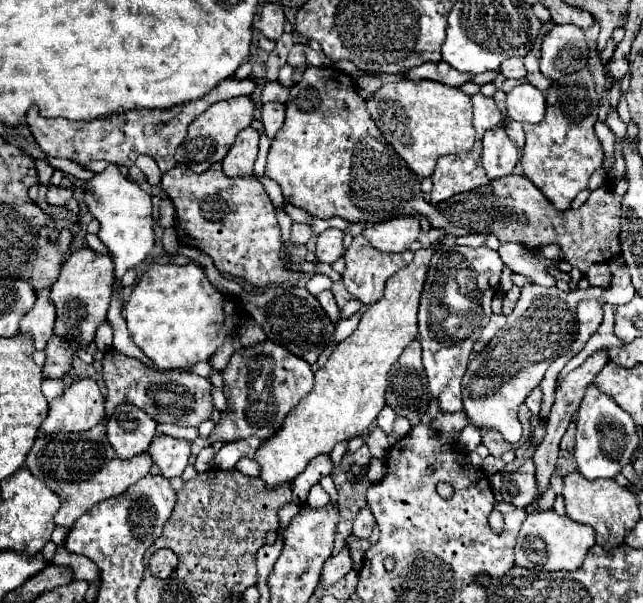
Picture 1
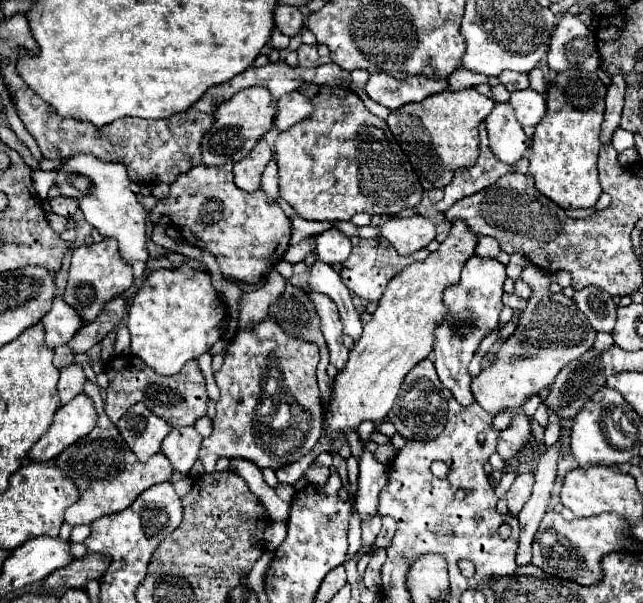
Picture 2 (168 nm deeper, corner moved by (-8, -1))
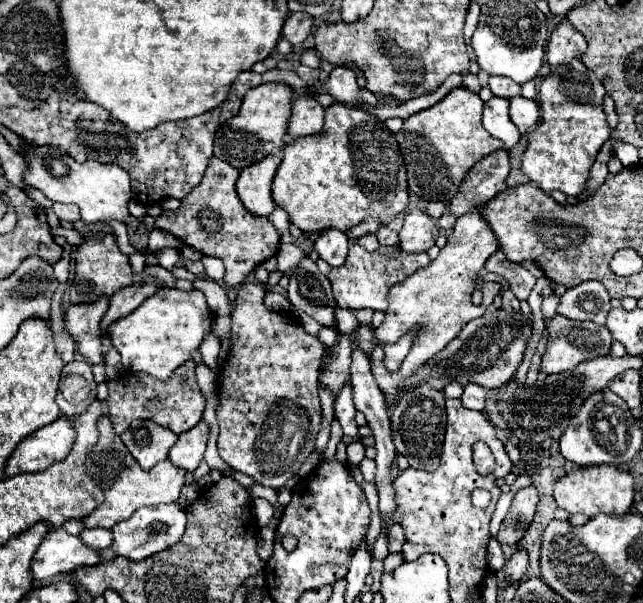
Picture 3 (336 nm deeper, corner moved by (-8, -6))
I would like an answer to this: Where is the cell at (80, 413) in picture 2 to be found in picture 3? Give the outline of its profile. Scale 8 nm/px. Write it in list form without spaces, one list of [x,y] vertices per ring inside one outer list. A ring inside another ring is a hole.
[[[62,416],[50,426],[44,426],[22,440],[16,452],[12,452],[8,458],[4,474],[16,476],[24,472],[42,472],[54,462],[64,460],[64,456],[68,456],[72,450],[74,440],[76,436],[72,432],[72,426],[68,424],[68,418]]]

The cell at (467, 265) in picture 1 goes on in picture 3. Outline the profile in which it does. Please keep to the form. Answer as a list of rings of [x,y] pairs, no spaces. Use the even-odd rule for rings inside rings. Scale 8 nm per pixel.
[[[468,384],[464,388],[460,400],[462,400],[464,408],[468,408],[468,410],[478,410],[478,412],[484,412],[486,410],[486,390],[482,386]]]

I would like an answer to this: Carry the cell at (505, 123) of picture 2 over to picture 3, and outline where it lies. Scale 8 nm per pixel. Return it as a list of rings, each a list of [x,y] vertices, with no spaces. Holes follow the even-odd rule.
[[[492,96],[486,104],[484,104],[484,112],[482,112],[482,124],[484,128],[498,140],[504,142],[504,148],[510,150],[518,140],[520,140],[520,132],[518,128],[510,122],[508,116],[508,100],[504,98],[496,98]]]

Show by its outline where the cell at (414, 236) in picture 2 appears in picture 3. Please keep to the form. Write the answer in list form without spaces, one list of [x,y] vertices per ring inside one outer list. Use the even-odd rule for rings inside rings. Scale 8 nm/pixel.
[[[410,210],[404,216],[400,230],[400,248],[404,252],[426,252],[436,244],[438,224],[432,216],[422,210]]]

